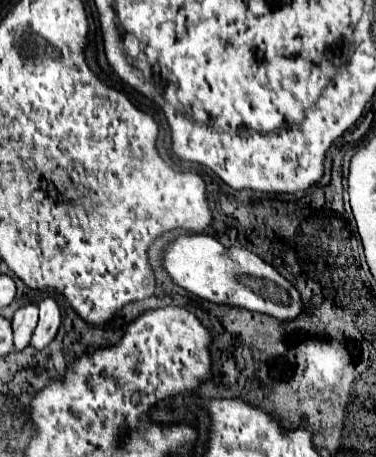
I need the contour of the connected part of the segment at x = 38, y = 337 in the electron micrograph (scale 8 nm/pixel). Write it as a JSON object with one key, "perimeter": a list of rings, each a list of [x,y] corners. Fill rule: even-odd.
{"perimeter":[[[52,296],[44,298],[38,306],[40,306],[40,320],[38,320],[38,326],[36,326],[34,334],[32,334],[30,344],[34,348],[42,350],[54,340],[54,336],[56,336],[56,332],[60,328],[60,308],[58,308],[58,304],[56,304],[56,300]]]}

